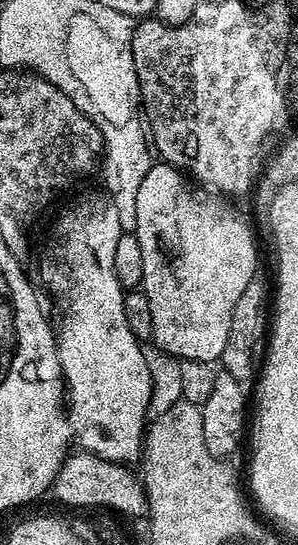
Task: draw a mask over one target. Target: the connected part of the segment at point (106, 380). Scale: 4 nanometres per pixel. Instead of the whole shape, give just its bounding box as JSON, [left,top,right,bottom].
[41,194,152,460]

